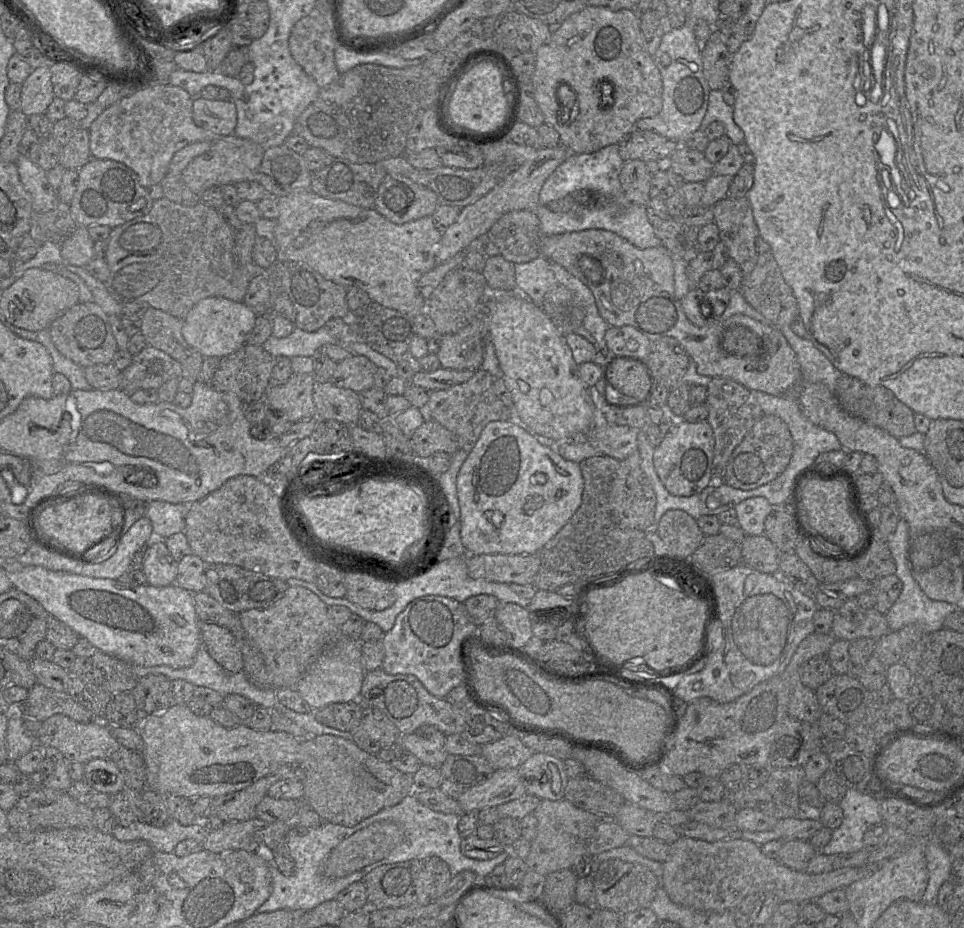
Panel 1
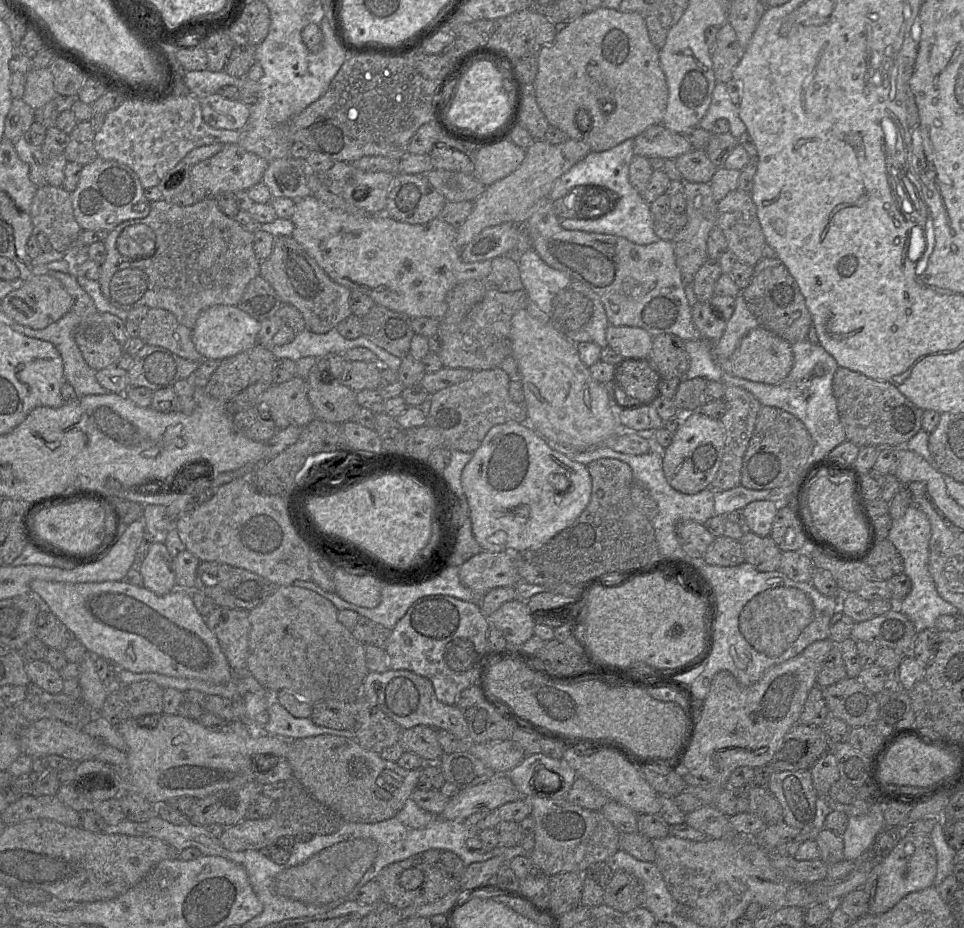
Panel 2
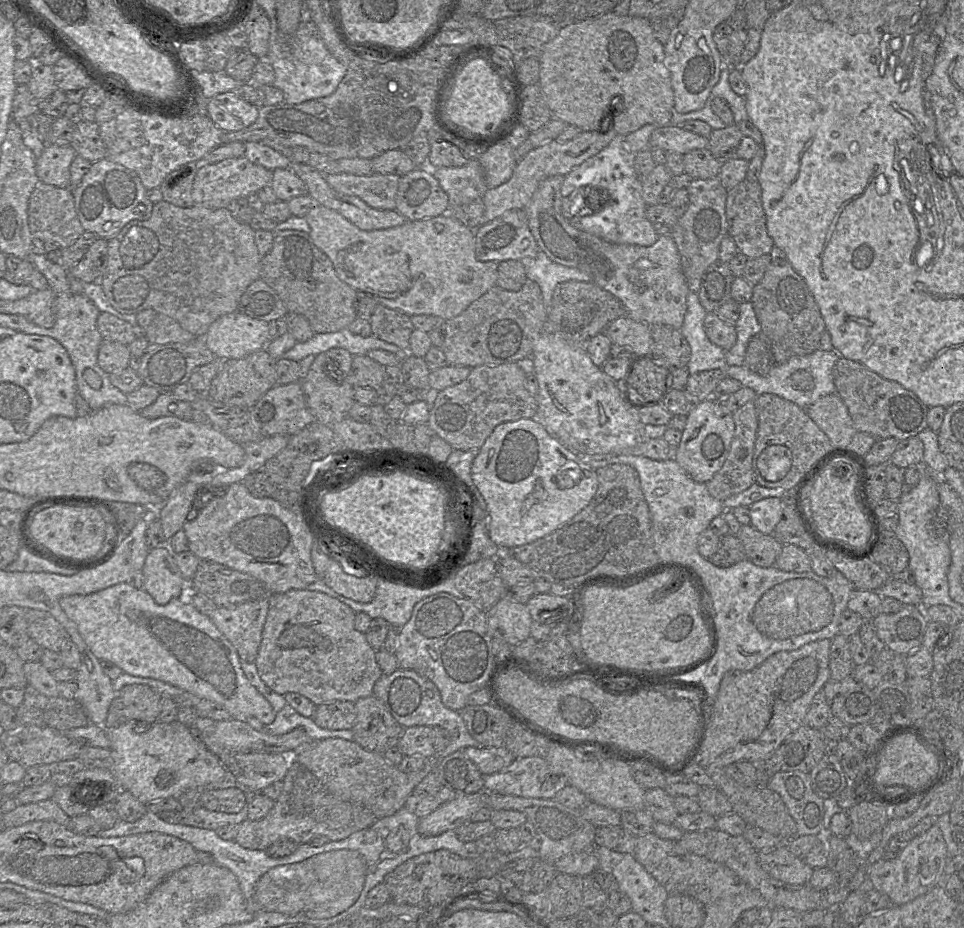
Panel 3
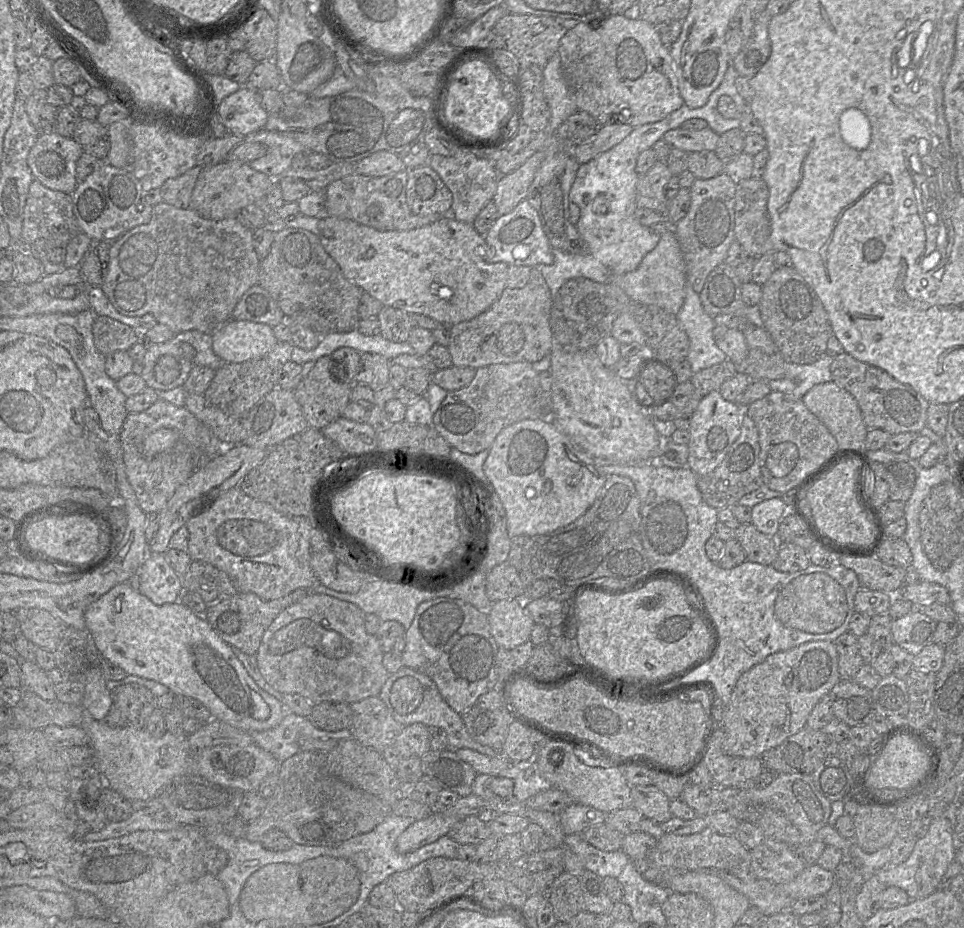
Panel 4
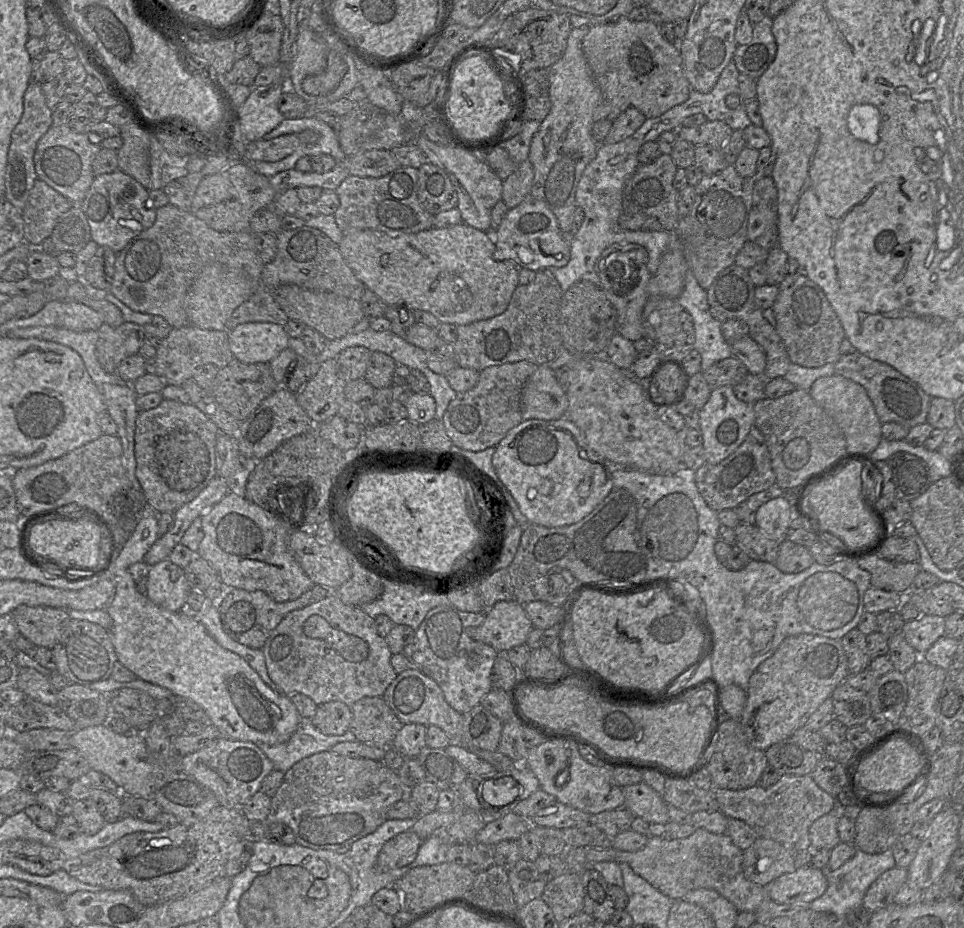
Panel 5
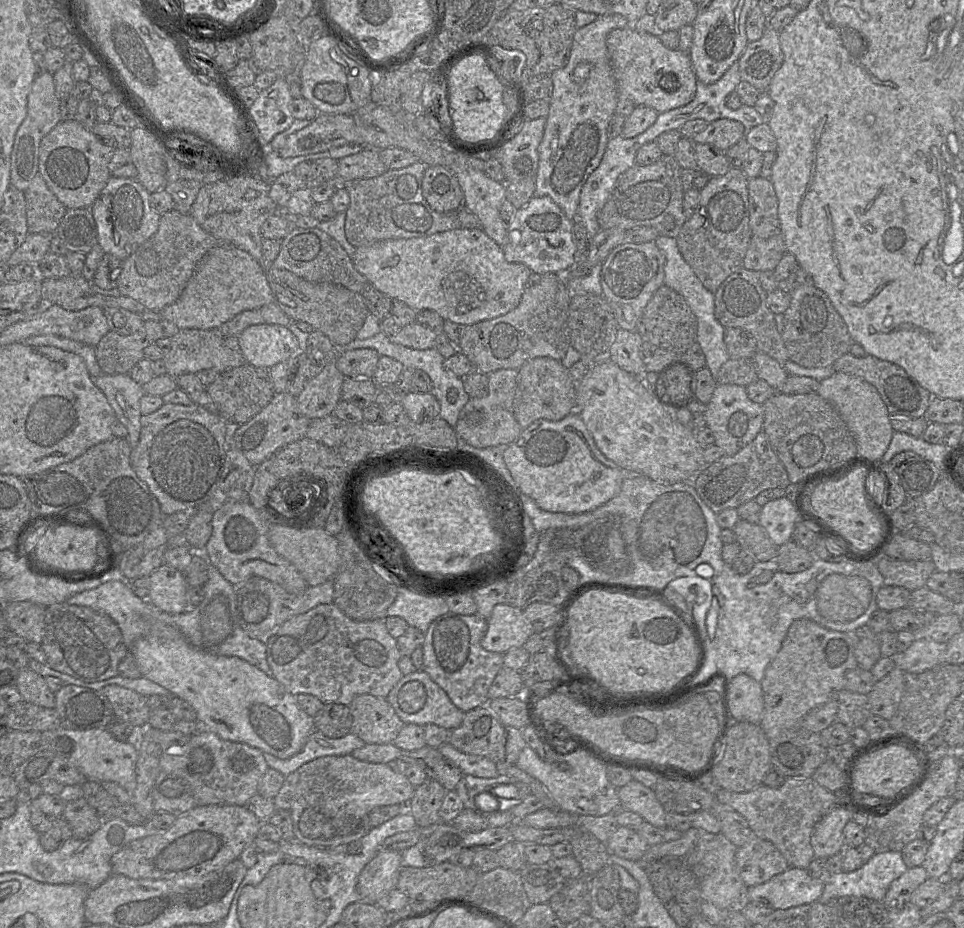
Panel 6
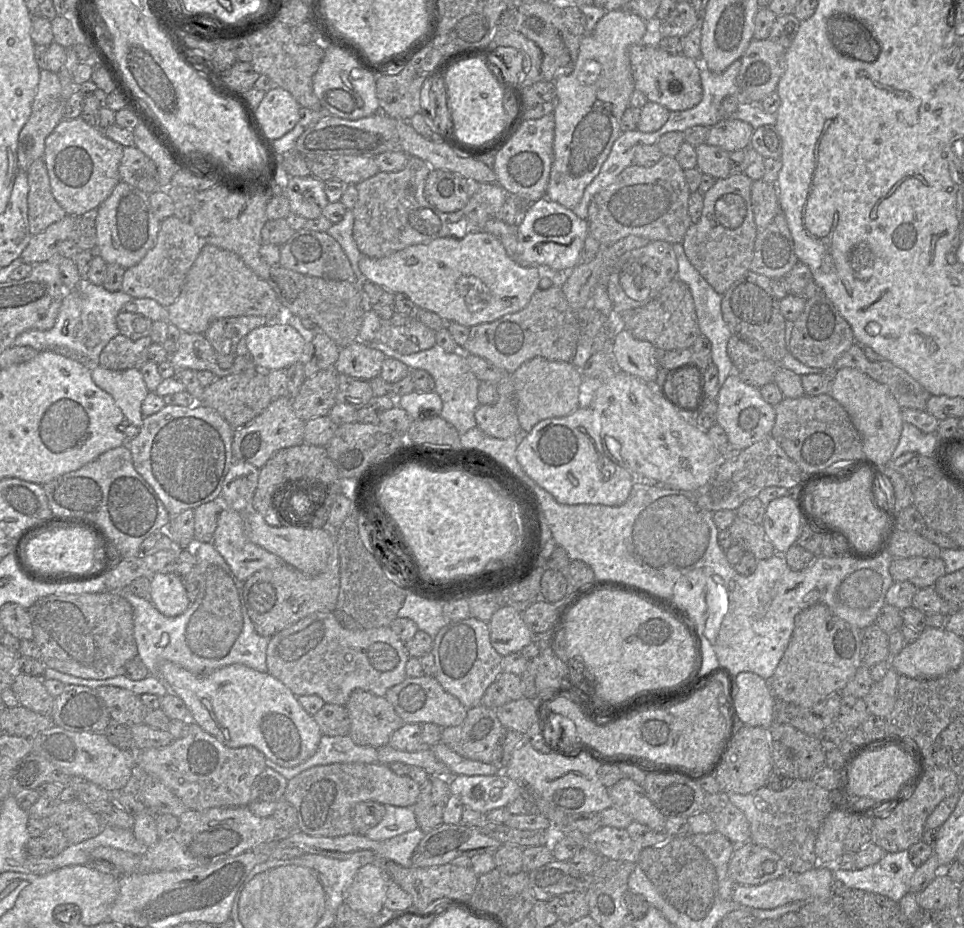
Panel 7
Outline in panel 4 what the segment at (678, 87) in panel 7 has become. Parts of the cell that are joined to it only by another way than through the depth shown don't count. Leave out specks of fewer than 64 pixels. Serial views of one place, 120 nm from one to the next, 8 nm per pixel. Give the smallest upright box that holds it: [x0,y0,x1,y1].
[558,14,684,128]

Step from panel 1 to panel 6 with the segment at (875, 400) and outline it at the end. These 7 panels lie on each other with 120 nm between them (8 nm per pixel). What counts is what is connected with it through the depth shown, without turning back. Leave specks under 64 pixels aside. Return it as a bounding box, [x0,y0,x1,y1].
[832,353,932,418]

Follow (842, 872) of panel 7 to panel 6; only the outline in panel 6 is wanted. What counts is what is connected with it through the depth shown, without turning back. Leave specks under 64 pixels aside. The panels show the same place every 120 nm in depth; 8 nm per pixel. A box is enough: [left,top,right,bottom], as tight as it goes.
[818,850,906,903]

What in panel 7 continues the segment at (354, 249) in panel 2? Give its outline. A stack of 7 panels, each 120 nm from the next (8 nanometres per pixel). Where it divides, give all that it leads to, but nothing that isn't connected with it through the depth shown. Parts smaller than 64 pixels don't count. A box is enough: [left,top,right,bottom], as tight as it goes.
[359,232,543,327]

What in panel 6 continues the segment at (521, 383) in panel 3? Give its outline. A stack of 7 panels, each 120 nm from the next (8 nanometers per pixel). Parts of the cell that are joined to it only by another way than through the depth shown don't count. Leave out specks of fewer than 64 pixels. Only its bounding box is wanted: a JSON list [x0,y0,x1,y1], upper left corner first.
[454,369,522,448]

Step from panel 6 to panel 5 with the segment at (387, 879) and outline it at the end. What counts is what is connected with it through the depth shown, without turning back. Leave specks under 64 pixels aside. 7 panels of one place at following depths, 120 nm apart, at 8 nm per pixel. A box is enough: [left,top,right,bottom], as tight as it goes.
[377,830,422,872]

